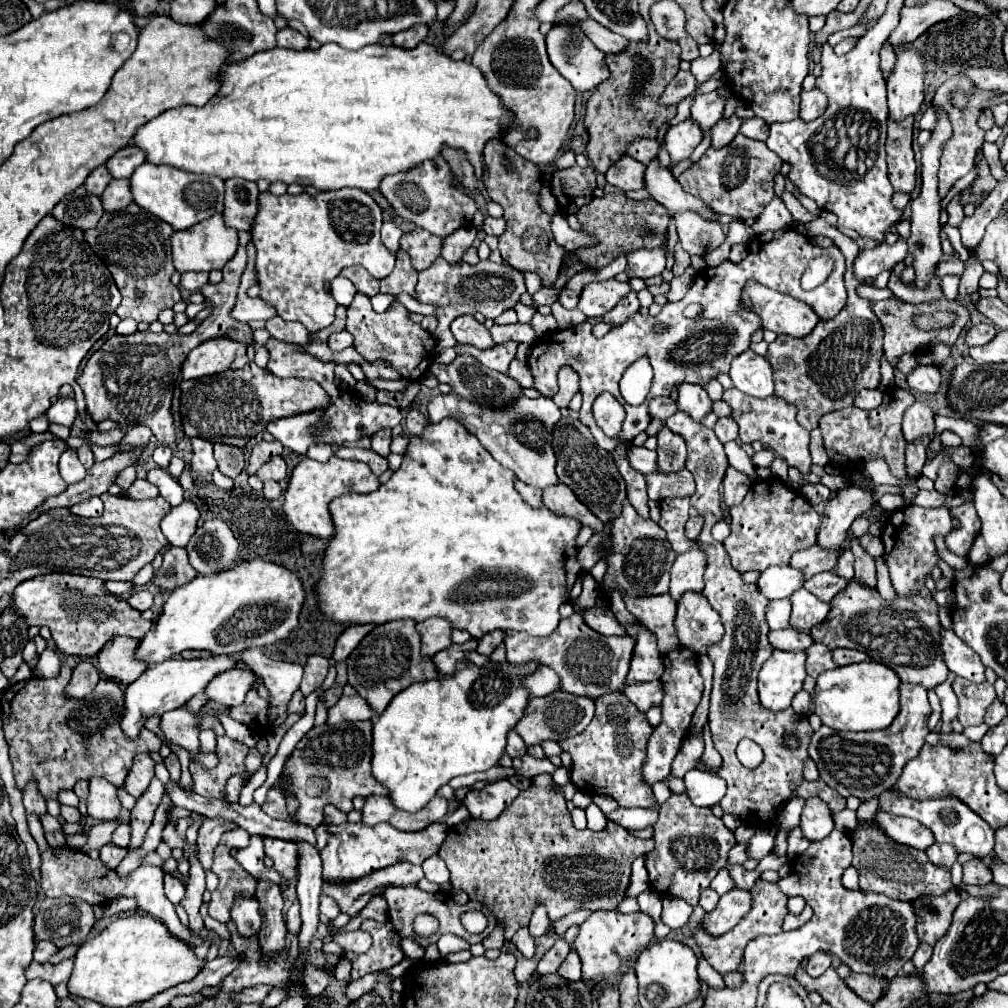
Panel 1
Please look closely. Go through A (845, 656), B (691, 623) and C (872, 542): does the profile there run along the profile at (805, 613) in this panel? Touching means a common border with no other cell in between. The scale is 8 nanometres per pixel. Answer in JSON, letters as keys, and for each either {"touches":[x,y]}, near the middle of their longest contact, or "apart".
{"A":"apart","B":"apart","C":"apart"}

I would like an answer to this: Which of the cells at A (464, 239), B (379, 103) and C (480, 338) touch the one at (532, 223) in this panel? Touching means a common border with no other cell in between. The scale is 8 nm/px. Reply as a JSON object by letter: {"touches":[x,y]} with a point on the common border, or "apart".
{"A":"apart","B":{"touches":[488,142]},"C":"apart"}

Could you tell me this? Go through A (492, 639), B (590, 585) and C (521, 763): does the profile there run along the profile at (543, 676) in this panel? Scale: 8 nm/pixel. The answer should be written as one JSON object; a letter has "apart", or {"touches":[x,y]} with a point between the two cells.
{"A":"apart","B":"apart","C":"apart"}

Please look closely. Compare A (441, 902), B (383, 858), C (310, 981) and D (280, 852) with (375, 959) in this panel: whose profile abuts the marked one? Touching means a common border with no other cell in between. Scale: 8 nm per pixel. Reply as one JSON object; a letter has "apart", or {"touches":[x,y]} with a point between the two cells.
{"A":{"touches":[395,930]},"B":"apart","C":"apart","D":"apart"}

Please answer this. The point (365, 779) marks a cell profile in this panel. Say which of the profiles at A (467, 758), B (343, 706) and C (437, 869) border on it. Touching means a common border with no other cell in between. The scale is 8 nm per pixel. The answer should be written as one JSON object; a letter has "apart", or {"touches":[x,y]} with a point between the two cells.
{"A":{"touches":[371,761]},"B":{"touches":[350,721]},"C":"apart"}

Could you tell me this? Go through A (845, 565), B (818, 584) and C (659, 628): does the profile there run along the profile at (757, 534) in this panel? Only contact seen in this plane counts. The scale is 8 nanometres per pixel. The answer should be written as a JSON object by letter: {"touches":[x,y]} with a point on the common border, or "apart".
{"A":"apart","B":"apart","C":"apart"}

